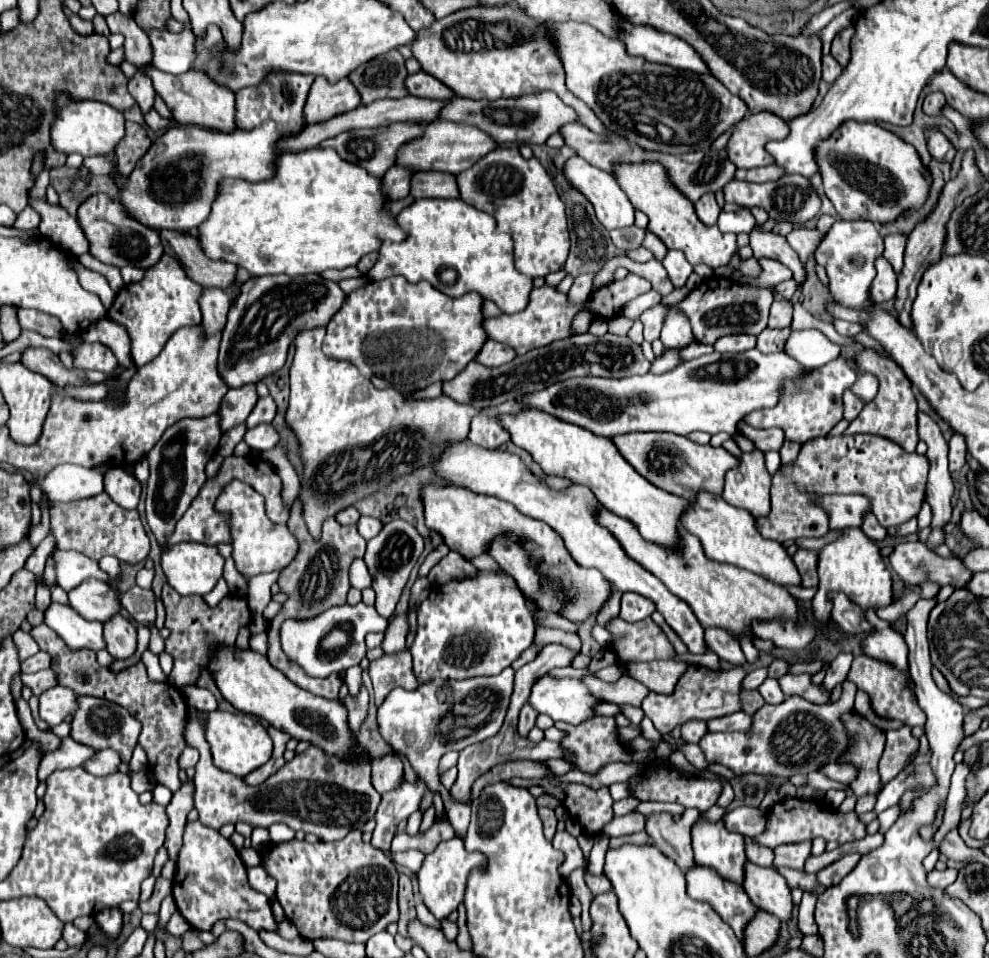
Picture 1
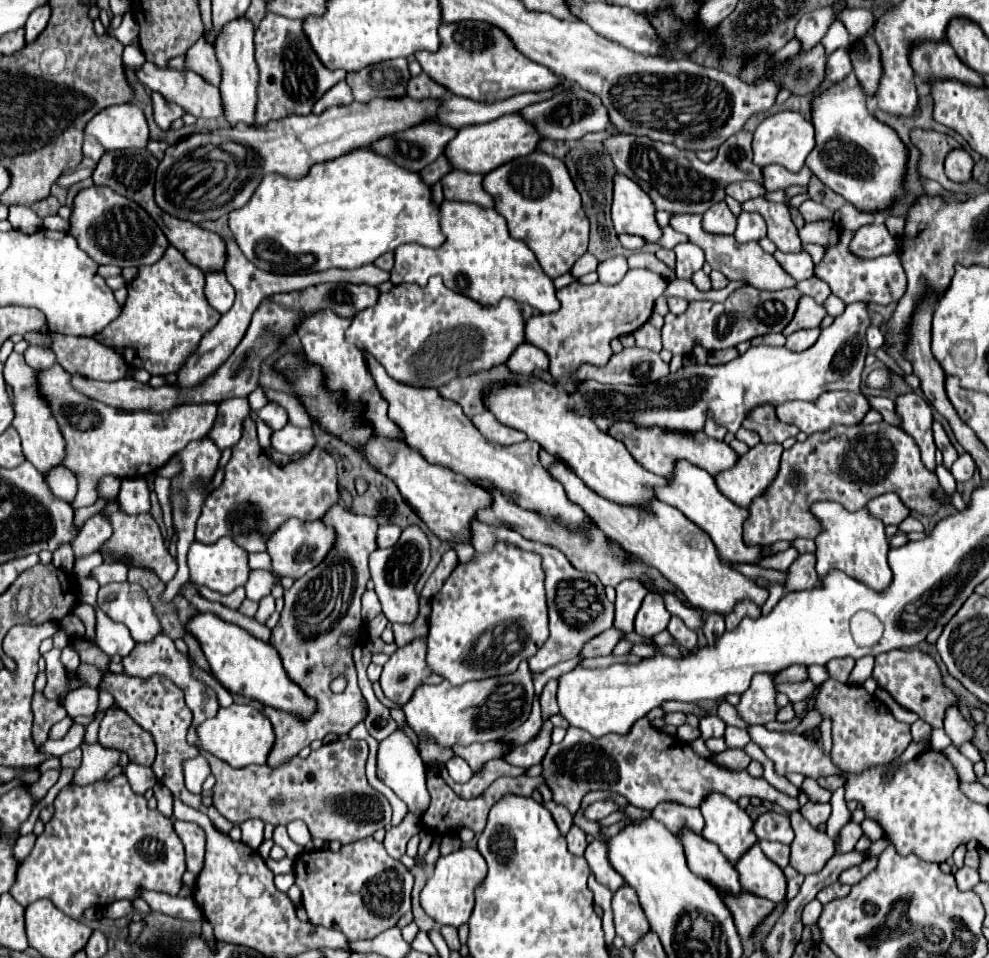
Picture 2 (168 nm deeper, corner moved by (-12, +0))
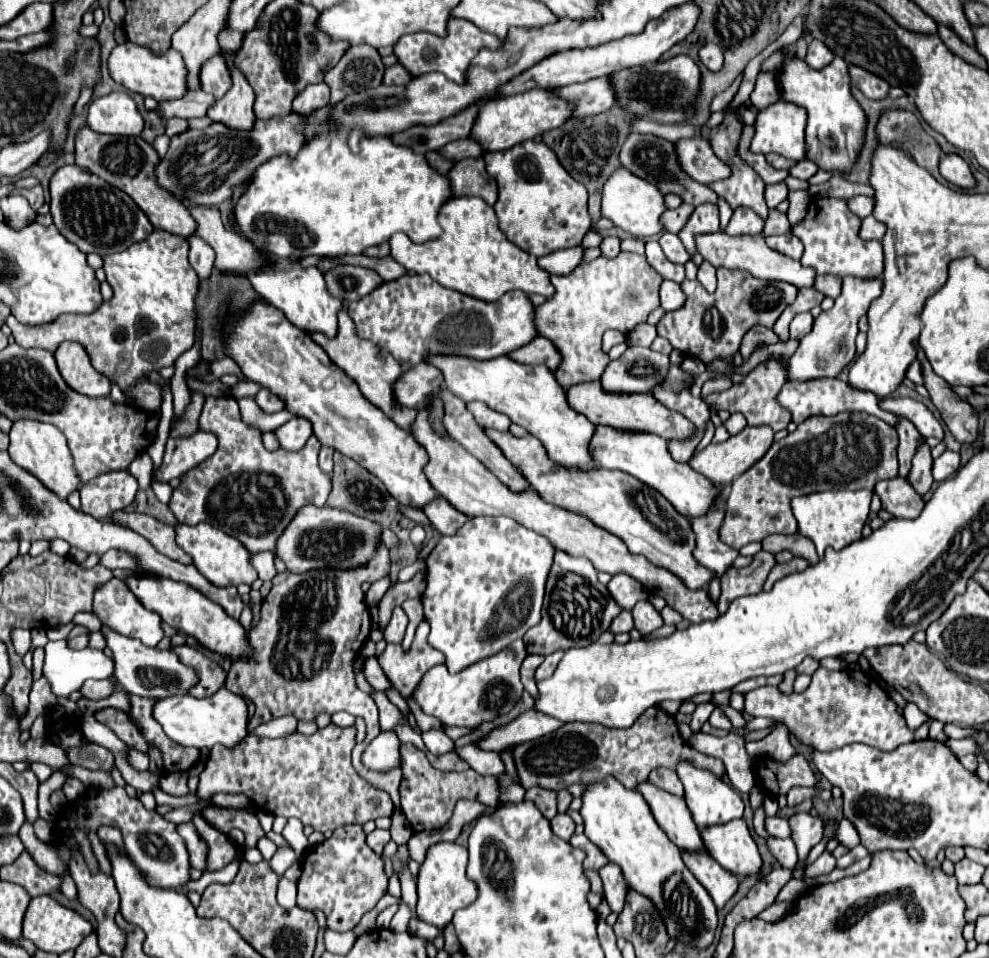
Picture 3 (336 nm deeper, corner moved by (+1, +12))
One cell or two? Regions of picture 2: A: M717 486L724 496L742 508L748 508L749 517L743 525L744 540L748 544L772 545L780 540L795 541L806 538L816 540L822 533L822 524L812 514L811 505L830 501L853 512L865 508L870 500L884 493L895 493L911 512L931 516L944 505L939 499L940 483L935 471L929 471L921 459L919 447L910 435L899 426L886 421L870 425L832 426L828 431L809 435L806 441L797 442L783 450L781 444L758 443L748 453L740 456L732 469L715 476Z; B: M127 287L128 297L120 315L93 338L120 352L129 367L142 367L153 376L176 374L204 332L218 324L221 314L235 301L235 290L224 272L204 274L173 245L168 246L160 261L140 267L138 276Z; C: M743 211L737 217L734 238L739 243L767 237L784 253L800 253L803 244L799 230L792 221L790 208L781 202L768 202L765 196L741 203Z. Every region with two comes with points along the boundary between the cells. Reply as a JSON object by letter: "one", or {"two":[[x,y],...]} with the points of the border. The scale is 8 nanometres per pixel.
{"A":{"two":[[783,450],[775,479],[766,492],[761,497],[758,497],[748,508]]},"B":{"two":[[205,274],[204,294],[206,300],[221,313]]},"C":{"two":[[743,211],[755,211],[762,217],[766,226],[767,236]]}}

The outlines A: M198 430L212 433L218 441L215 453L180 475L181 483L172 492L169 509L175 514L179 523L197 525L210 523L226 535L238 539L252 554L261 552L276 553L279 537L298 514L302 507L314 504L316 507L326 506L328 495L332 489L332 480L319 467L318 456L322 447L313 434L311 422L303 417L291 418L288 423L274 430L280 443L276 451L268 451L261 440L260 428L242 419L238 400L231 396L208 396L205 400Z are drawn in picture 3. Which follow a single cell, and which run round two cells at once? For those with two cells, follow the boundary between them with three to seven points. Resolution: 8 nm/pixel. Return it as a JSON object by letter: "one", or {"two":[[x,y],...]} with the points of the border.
{"A":{"two":[[313,434],[299,450],[292,451],[280,448]]}}

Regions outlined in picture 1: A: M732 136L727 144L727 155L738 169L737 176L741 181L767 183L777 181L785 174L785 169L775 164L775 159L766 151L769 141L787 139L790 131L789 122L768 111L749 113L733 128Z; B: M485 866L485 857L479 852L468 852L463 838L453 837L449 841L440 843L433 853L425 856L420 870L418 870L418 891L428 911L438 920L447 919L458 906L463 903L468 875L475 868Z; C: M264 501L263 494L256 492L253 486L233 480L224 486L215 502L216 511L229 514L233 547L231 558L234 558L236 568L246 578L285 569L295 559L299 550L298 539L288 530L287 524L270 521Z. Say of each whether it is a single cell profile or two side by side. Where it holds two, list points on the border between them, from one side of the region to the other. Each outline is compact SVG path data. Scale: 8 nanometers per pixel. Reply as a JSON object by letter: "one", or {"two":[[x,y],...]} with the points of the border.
{"A":{"two":[[774,164],[753,166],[751,168],[740,167],[738,169]]},"B":"one","C":"one"}

